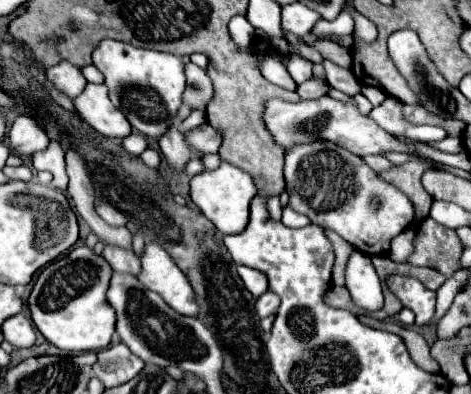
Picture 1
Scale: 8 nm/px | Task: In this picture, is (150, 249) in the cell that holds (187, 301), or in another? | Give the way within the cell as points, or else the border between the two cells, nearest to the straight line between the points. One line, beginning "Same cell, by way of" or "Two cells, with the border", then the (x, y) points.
Same cell, by way of (162, 281)

